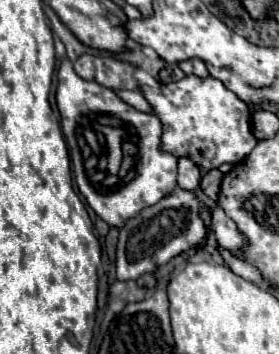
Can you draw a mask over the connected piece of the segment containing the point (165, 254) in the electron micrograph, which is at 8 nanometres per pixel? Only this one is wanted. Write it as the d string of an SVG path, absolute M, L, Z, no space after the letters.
M178 189L164 197L160 203L146 207L138 217L130 219L120 229L118 249L116 249L116 279L128 281L138 279L144 273L156 271L160 265L168 263L172 257L192 249L206 237L206 227L198 217L198 199L194 193Z

